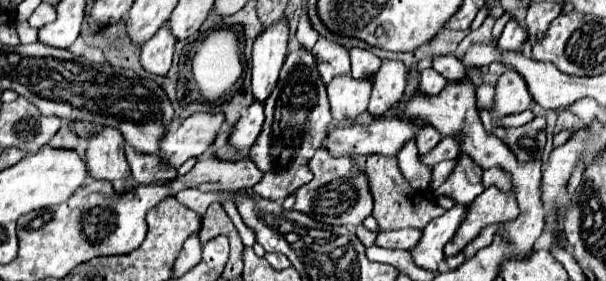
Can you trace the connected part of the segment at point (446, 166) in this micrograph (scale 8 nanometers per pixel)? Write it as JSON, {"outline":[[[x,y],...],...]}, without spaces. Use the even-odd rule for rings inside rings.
{"outline":[[[456,159],[452,161],[442,161],[438,165],[432,167],[432,183],[430,183],[430,189],[436,189],[440,183],[446,181],[446,177],[452,173],[452,169],[456,167]]]}

